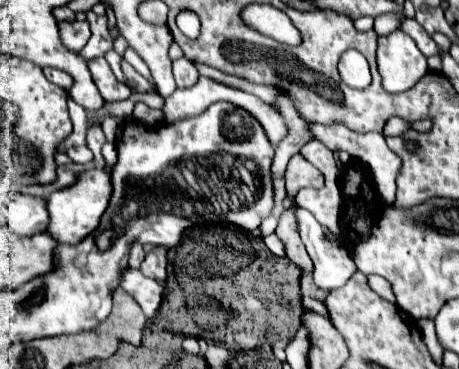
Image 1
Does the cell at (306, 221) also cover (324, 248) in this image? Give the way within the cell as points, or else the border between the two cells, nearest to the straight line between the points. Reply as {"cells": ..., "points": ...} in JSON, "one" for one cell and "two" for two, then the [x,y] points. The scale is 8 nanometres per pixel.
{"cells":"one","points":[[313,229]]}

